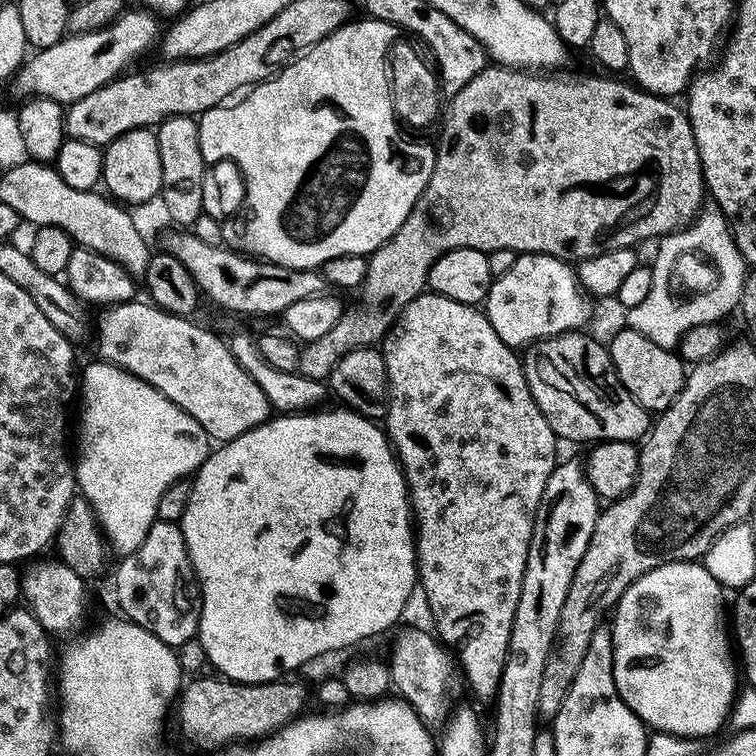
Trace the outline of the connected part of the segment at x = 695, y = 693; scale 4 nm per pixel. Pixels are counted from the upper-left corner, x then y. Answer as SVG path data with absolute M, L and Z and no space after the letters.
M685 562L683 564L664 564L643 576L638 583L632 584L630 590L620 599L614 609L616 622L611 625L614 646L614 682L617 684L618 694L630 708L647 725L649 729L660 734L679 736L689 741L697 742L703 736L712 736L723 724L729 723L733 707L738 699L736 688L736 672L738 676L738 660L734 655L734 640L730 635L730 628L724 625L724 595L725 589L710 574L710 570L700 562Z

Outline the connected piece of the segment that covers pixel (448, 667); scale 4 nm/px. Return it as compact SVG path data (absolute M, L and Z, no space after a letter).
M412 628L397 638L396 653L390 659L392 683L395 691L412 705L412 709L425 724L444 726L450 719L448 687L451 686L452 675L458 672L458 668L449 649L435 635L432 636Z

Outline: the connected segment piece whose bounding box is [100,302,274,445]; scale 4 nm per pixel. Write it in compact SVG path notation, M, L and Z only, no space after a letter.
M151 303L117 304L109 307L100 320L100 352L105 361L111 362L133 376L139 376L152 388L157 388L167 400L172 400L190 418L194 418L208 432L213 442L221 445L244 436L247 432L261 428L273 419L274 409L270 398L262 387L235 360L231 347L223 344L212 332L192 324L191 319L172 316L168 312L153 306Z

